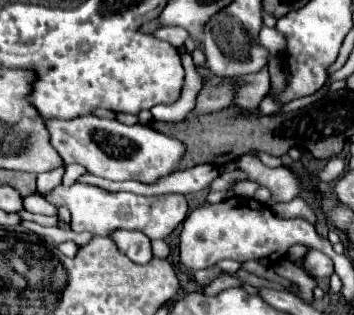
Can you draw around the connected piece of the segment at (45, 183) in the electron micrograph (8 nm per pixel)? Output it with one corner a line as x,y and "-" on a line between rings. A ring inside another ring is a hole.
56,168
44,174
38,174
38,192
46,194
52,188
56,188
58,184
62,184
62,176
64,176
64,168

